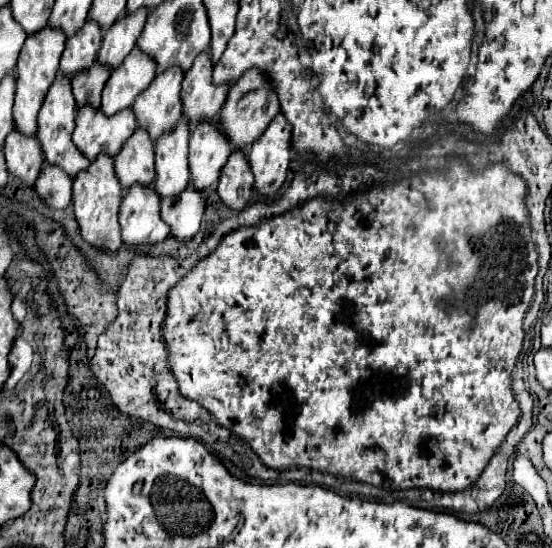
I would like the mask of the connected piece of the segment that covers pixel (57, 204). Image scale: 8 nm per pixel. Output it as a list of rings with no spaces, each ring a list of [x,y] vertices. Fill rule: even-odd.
[[[45,164],[41,170],[41,176],[37,178],[35,190],[37,194],[55,210],[63,210],[71,202],[71,188],[73,188],[73,176],[67,172],[61,172],[61,168],[53,164]]]

